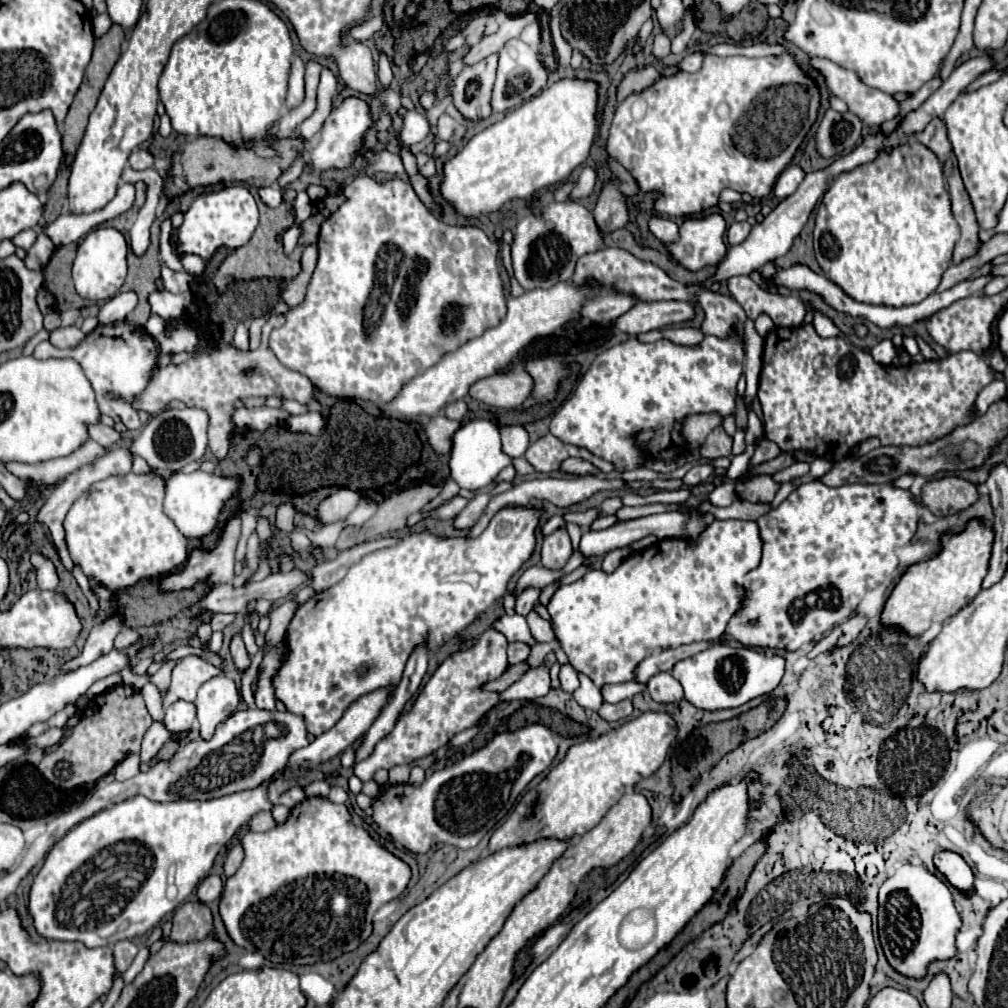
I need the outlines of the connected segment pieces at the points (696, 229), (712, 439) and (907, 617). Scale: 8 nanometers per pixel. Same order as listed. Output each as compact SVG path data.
M720 215L686 219L680 227L680 239L668 245L668 251L690 271L718 265L728 251L724 243L724 229L726 225Z
M716 427L700 447L702 457L728 457L732 449L732 439L724 433L722 427Z
M970 521L962 533L944 535L942 551L936 557L908 567L908 571L898 579L898 585L886 601L882 623L896 625L908 635L922 635L932 623L956 615L980 591L982 579L988 573L992 541L994 531L986 529L980 521Z

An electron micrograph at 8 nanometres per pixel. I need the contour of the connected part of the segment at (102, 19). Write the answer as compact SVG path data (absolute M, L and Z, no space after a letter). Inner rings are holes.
M108 13L96 15L92 27L94 27L94 37L102 37L110 29L110 17L108 17Z

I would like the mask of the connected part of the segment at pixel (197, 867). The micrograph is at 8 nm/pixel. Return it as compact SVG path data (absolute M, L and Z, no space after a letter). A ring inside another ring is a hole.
M266 783L254 791L242 791L238 795L210 801L156 803L136 795L134 799L122 801L90 819L84 819L50 849L40 873L34 877L30 889L30 915L34 927L46 939L80 941L86 947L112 945L122 939L146 935L198 887L212 869L216 855L226 847L238 827L264 809L270 809ZM168 869L172 869L172 885L168 885Z

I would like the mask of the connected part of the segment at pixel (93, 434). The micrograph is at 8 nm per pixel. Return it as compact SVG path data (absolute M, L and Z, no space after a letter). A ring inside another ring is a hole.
M102 423L90 427L90 439L94 439L96 443L100 443L102 447L114 447L118 441L120 441L120 433L112 427L106 427Z

